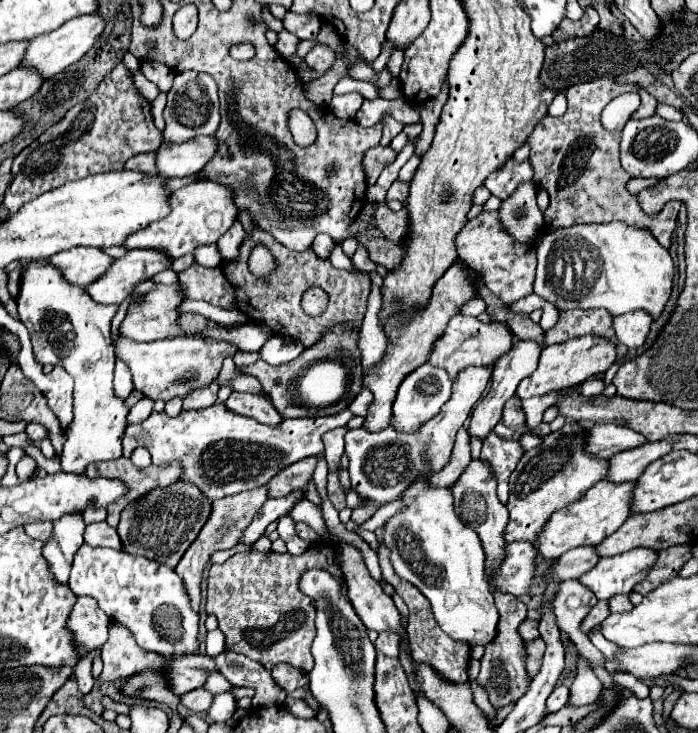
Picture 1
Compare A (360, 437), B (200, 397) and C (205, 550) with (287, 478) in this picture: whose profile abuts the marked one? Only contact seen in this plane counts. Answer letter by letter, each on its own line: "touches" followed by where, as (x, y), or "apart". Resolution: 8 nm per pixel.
A: apart
B: apart
C: touches (266, 491)

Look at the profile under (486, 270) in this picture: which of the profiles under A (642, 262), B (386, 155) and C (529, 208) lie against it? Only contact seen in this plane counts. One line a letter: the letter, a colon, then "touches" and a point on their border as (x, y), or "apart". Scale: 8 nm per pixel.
A: touches (535, 267)
B: apart
C: touches (509, 234)

